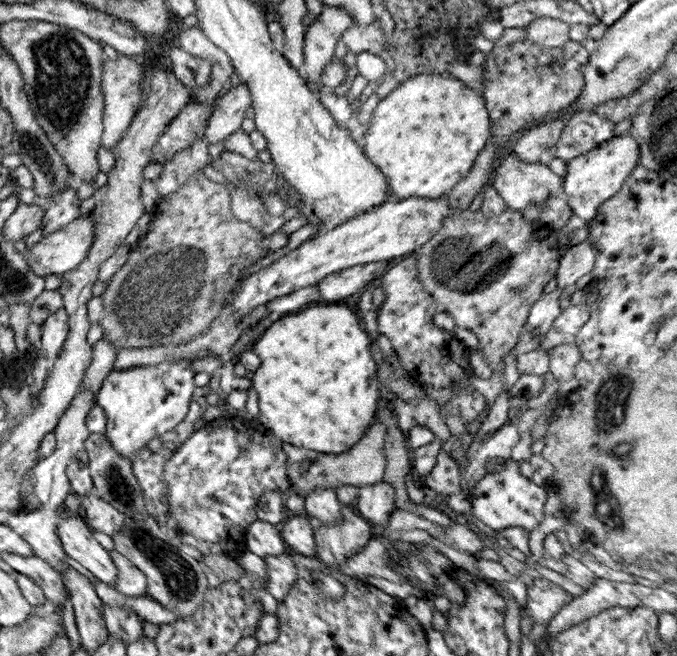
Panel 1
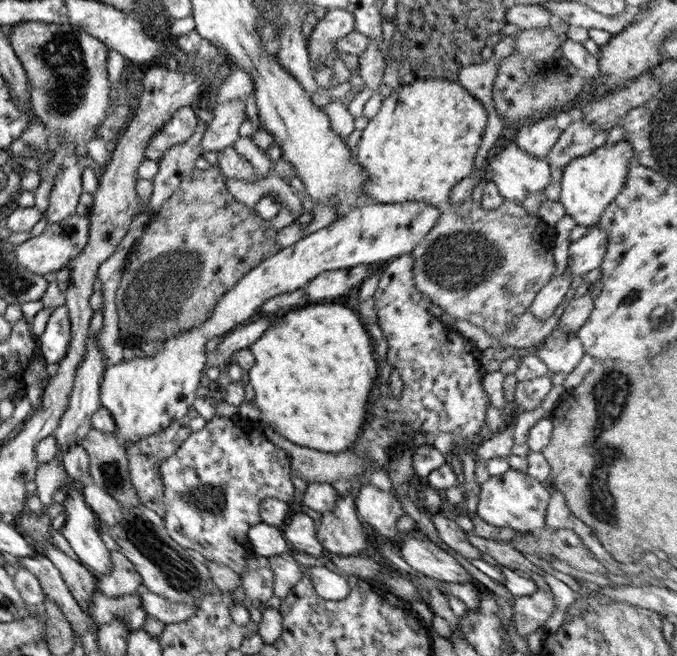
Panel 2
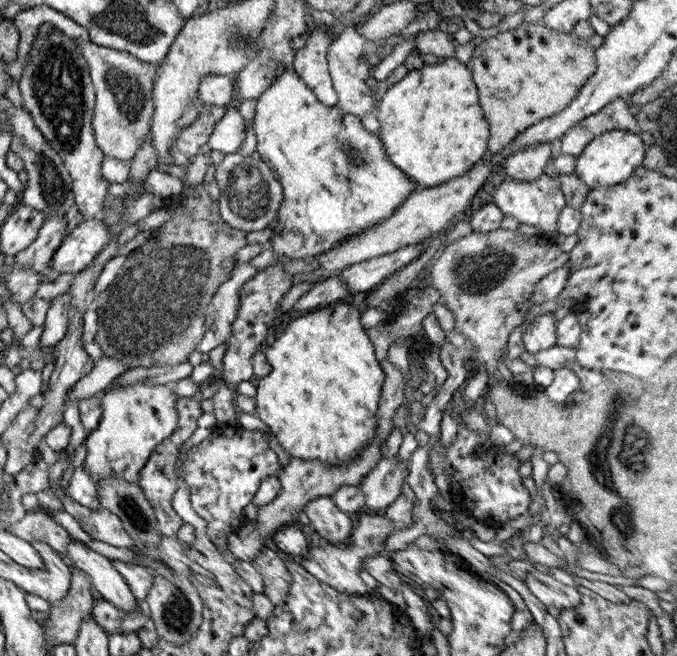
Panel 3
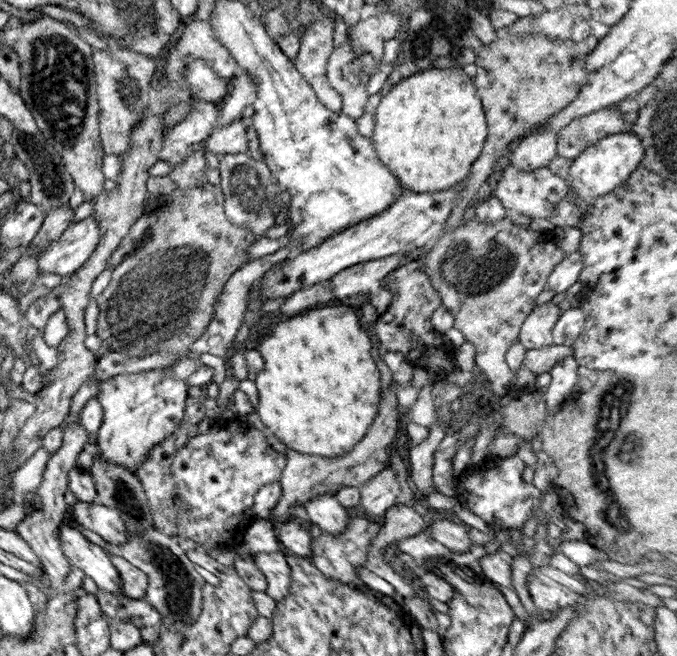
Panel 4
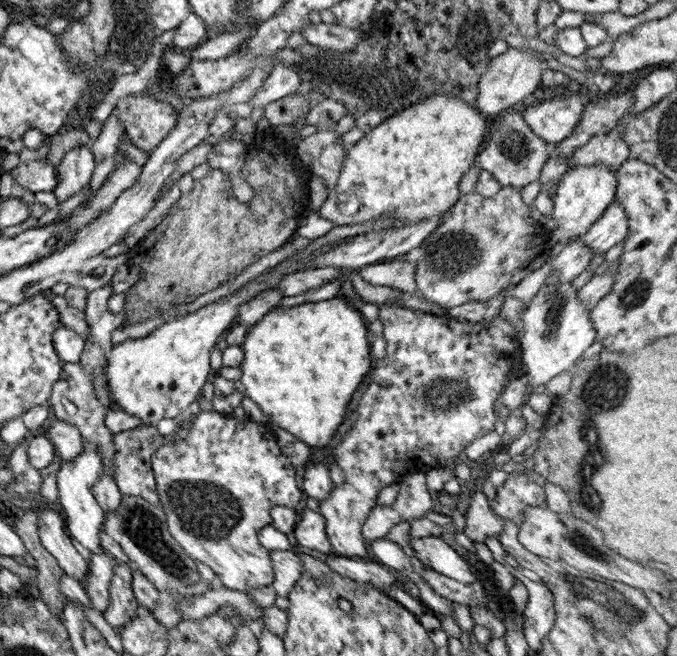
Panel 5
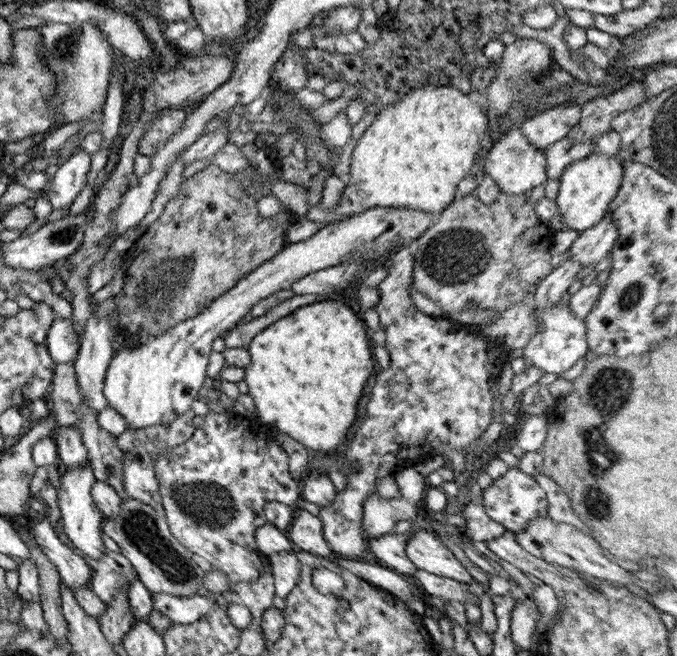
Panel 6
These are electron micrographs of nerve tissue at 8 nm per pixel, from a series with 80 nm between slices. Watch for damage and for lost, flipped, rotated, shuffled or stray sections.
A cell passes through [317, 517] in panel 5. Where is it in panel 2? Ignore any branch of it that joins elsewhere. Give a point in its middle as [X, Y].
[300, 533]

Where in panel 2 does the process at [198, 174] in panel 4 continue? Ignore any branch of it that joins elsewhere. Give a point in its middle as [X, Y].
[178, 161]

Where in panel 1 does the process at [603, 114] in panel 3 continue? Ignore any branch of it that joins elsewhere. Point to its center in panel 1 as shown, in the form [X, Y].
[586, 130]

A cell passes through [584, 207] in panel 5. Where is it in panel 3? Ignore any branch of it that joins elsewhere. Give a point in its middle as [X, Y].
[609, 159]

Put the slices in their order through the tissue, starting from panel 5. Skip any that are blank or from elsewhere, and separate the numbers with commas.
5, 6, 2, 1, 4, 3

